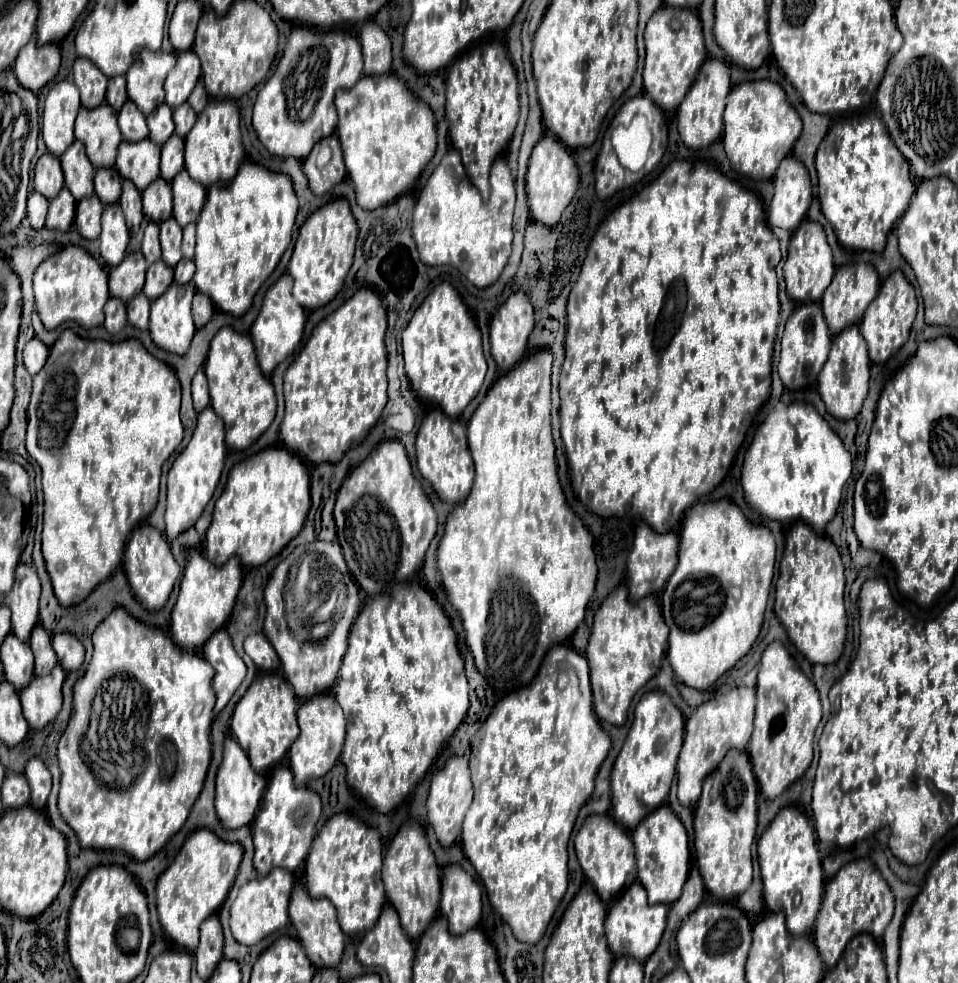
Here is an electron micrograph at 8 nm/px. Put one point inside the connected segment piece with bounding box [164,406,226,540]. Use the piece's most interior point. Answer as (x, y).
(192, 479)

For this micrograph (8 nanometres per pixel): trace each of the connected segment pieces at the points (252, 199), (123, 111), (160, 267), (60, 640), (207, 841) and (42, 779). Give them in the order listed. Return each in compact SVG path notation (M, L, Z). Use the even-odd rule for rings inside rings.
M244 160L238 174L228 184L212 184L196 222L196 290L206 292L220 310L242 316L250 308L262 282L272 274L286 252L296 212L298 200L292 180L286 174L270 172L252 160Z
M126 100L124 106L118 110L118 124L126 142L138 142L148 136L146 116L138 110L132 100Z
M162 260L154 262L148 266L146 272L146 284L144 284L144 294L150 296L150 300L158 298L162 292L166 292L166 288L174 282L172 276L172 268L168 264L164 264Z
M70 632L52 634L52 646L58 656L58 662L62 664L62 668L66 668L66 672L78 670L82 666L84 646L80 644L80 640L74 634L70 634Z
M200 828L186 838L178 856L158 878L156 886L160 924L166 934L176 940L176 944L188 950L194 950L198 946L198 928L202 920L210 914L216 914L216 910L226 900L240 860L242 846L238 842L224 842L208 828Z
M40 758L28 760L24 774L26 774L26 778L30 782L30 790L32 790L30 804L34 808L42 810L46 806L46 798L48 798L50 788L52 788L52 776L50 776L46 764Z

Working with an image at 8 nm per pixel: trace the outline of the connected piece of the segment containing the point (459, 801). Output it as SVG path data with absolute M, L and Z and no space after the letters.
M452 754L444 768L440 768L436 772L436 776L432 778L432 786L430 786L430 794L428 794L428 822L432 824L438 840L442 846L450 846L452 842L458 840L460 836L460 828L462 828L462 820L466 810L472 804L472 778L470 778L470 768L468 768L468 756L458 756Z

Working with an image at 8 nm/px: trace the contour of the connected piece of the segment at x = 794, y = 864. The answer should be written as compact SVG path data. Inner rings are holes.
M796 806L782 808L758 842L758 862L762 870L764 900L768 910L786 914L786 926L790 934L810 934L822 900L824 874L816 834L808 816L804 816ZM796 892L802 896L798 906L794 906Z

